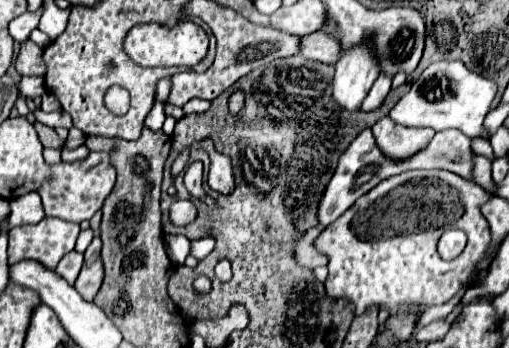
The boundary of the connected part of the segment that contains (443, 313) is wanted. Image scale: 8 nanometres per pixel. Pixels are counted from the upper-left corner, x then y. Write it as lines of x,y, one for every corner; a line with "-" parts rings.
464,290
462,292
458,292
458,296
454,296
449,302
439,307
431,307
428,310
424,311
418,322
416,324
416,328
414,332
417,332
422,327
428,325
435,319
438,318
446,318
455,308
456,304
460,302
460,298
464,295

